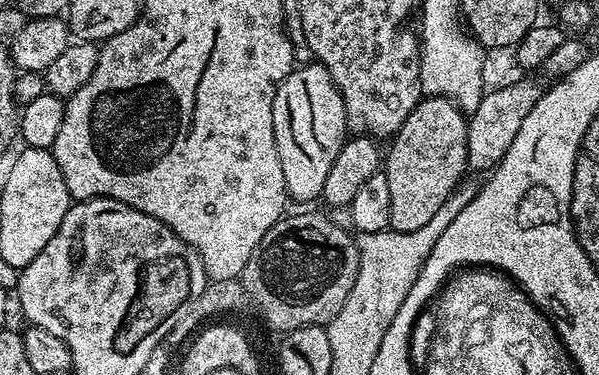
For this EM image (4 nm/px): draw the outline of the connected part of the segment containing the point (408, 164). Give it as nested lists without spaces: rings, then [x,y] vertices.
[[[424,97],[409,112],[405,124],[385,150],[385,173],[389,180],[390,229],[414,232],[437,213],[450,194],[460,189],[467,169],[467,118],[448,98]]]

